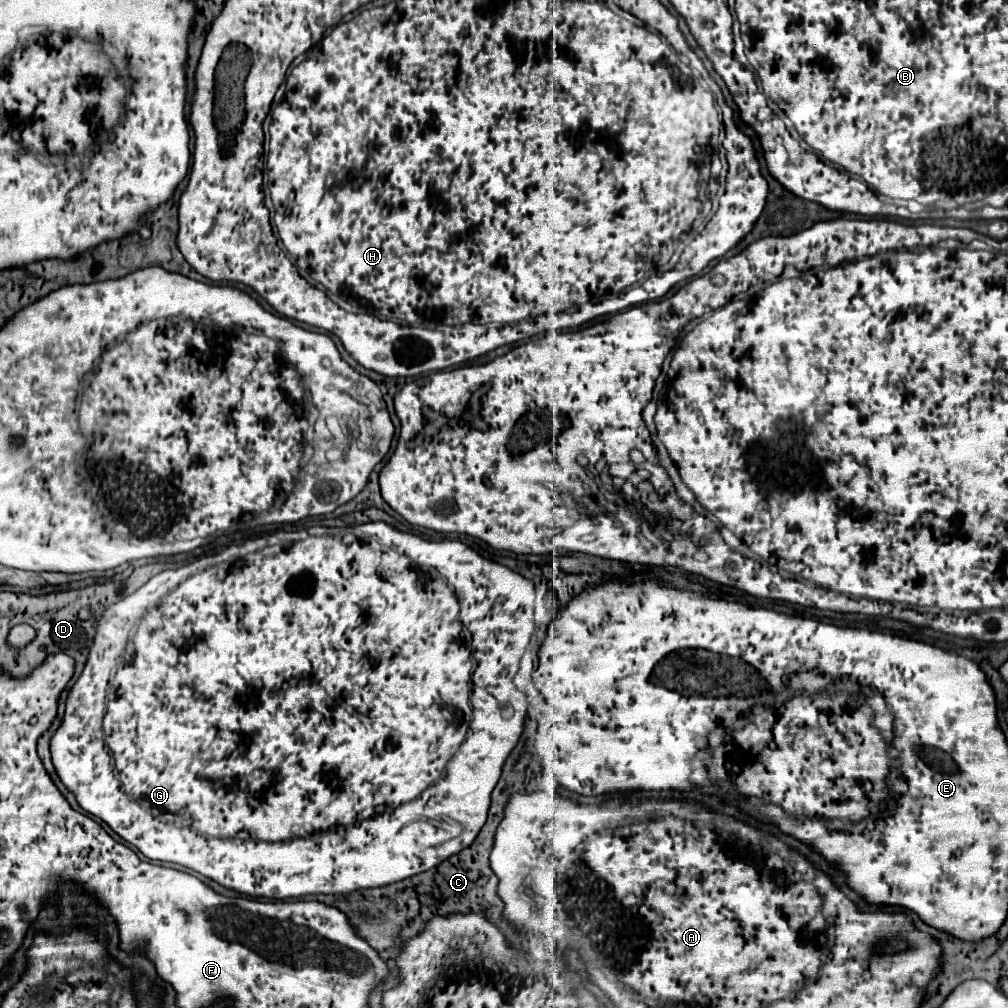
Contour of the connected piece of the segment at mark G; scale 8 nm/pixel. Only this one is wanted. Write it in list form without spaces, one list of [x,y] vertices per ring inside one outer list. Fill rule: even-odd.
[[[367,522],[343,528],[319,526],[299,532],[285,532],[285,544],[261,544],[261,548],[237,552],[233,560],[217,560],[217,556],[227,556],[229,552],[233,552],[233,546],[221,554],[205,556],[187,566],[155,574],[145,586],[111,604],[97,620],[97,636],[93,636],[87,664],[67,694],[61,726],[51,736],[49,746],[57,776],[67,790],[75,794],[79,806],[95,818],[101,818],[115,834],[141,850],[149,860],[179,864],[215,880],[229,890],[237,890],[253,898],[285,900],[307,894],[349,894],[363,888],[385,886],[413,874],[421,874],[467,848],[487,820],[491,790],[501,776],[505,758],[515,748],[523,730],[527,700],[525,694],[513,686],[513,676],[535,626],[533,582],[499,562],[479,556],[459,540],[429,542],[421,536],[399,532],[385,522]],[[389,806],[395,806],[395,816],[381,816]],[[417,818],[439,824],[443,822],[445,842],[425,846],[425,834],[415,834]]]

